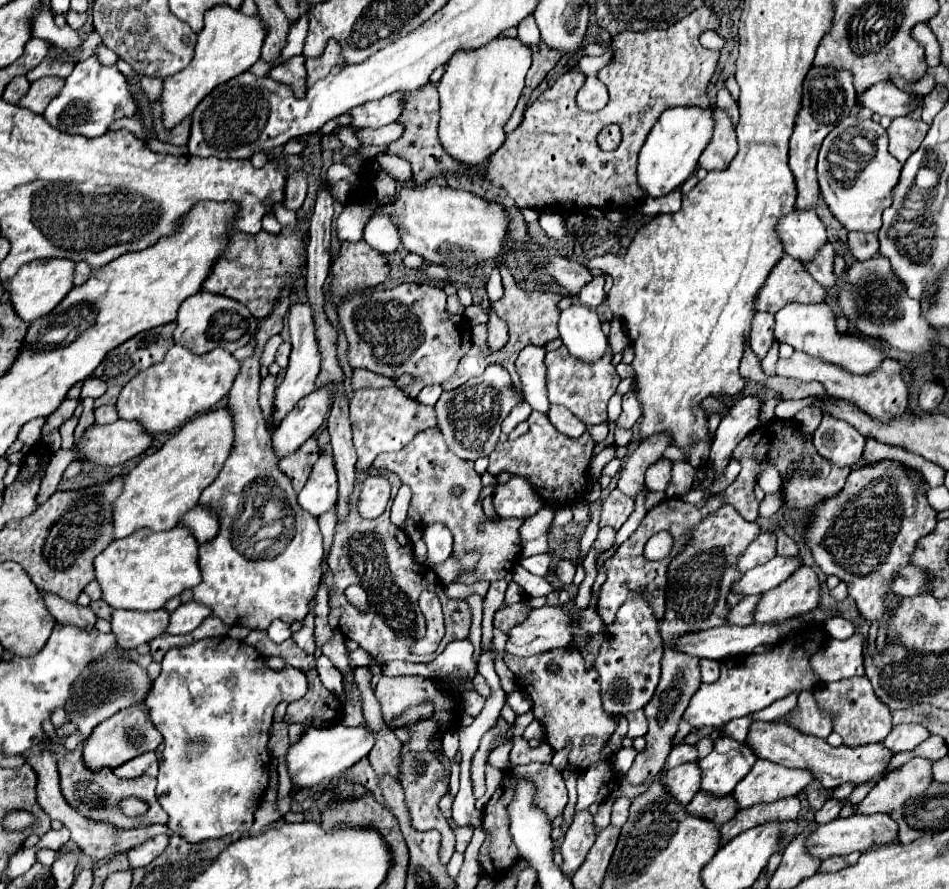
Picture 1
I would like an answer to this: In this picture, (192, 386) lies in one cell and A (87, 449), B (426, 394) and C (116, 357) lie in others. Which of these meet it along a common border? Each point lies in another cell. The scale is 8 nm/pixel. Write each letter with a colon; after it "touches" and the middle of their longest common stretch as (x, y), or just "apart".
A: touches (141, 424)
B: apart
C: touches (139, 372)

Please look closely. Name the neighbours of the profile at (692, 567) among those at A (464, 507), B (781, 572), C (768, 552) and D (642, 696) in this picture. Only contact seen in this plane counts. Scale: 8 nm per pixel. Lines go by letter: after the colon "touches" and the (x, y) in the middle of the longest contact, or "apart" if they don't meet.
A: apart
B: touches (737, 581)
C: touches (744, 552)
D: touches (660, 632)

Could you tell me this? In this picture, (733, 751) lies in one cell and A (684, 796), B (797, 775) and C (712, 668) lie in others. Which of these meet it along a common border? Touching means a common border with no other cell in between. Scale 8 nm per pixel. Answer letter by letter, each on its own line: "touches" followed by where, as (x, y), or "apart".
A: touches (701, 774)
B: touches (744, 776)
C: apart

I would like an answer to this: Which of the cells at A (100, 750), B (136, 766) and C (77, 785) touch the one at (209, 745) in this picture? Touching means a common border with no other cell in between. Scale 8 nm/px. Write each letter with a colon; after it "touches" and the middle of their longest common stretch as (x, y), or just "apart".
A: touches (151, 720)
B: touches (158, 768)
C: touches (159, 801)

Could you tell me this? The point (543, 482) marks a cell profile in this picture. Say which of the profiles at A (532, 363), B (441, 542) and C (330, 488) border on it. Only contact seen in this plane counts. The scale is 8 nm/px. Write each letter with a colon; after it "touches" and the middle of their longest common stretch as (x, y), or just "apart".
A: touches (539, 411)
B: apart
C: apart

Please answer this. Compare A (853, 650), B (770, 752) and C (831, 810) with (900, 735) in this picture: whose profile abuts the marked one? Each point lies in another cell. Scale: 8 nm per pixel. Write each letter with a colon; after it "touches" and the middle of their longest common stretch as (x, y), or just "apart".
A: apart
B: touches (886, 747)
C: apart

